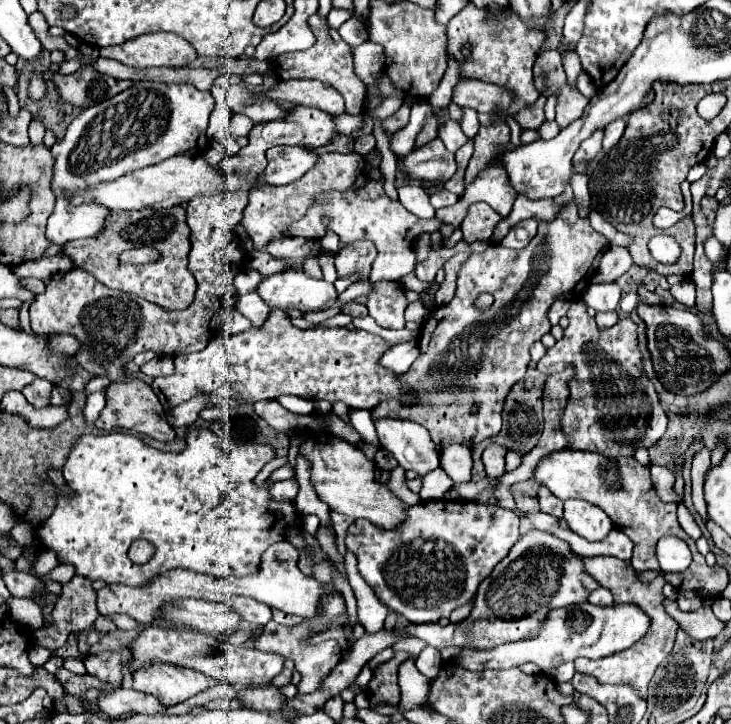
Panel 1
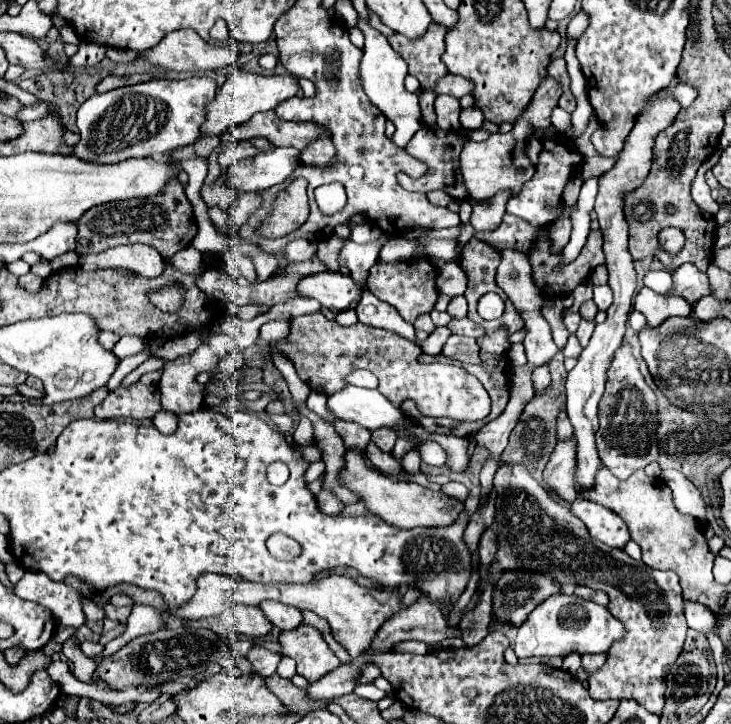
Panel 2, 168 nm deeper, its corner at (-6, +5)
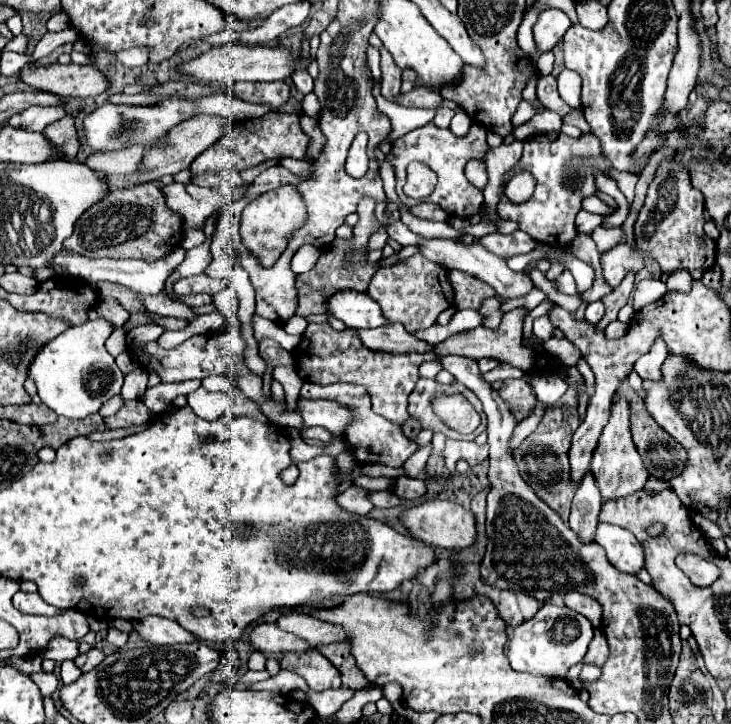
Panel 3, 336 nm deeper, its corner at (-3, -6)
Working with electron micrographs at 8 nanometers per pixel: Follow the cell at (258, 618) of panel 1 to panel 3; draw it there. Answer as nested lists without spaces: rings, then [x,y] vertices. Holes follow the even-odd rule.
[[[287,613],[281,615],[275,625],[283,631],[289,631],[297,637],[301,637],[303,641],[307,641],[311,647],[319,645],[319,643],[333,643],[333,641],[343,641],[345,633],[341,627],[329,625],[325,621],[313,619],[311,615],[305,613]]]

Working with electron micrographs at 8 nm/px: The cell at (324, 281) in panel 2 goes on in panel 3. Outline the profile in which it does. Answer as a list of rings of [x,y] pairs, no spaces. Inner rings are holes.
[[[351,289],[337,291],[331,297],[327,297],[327,313],[353,329],[387,325],[381,307],[367,293],[359,293]]]

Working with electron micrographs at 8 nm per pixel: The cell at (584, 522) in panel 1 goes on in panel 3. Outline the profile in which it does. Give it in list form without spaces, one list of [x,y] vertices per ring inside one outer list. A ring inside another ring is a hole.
[[[599,523],[595,531],[595,543],[599,543],[609,561],[625,573],[637,573],[643,567],[643,549],[635,535],[617,525]]]

